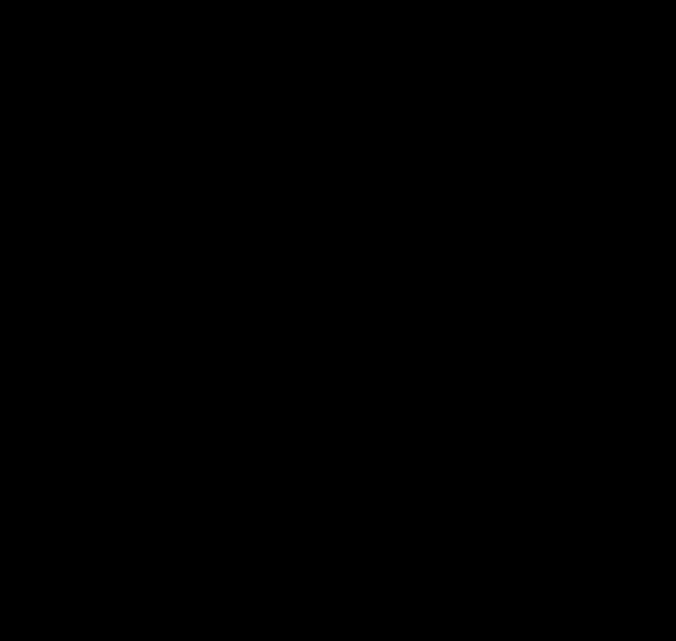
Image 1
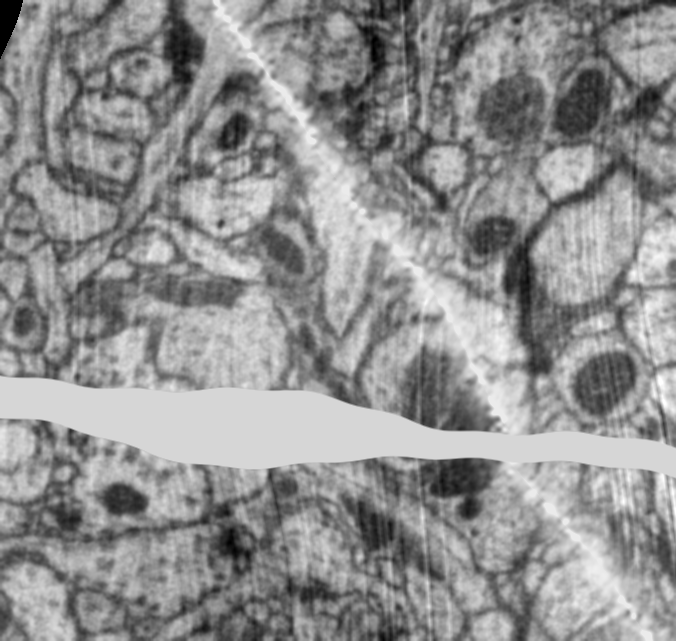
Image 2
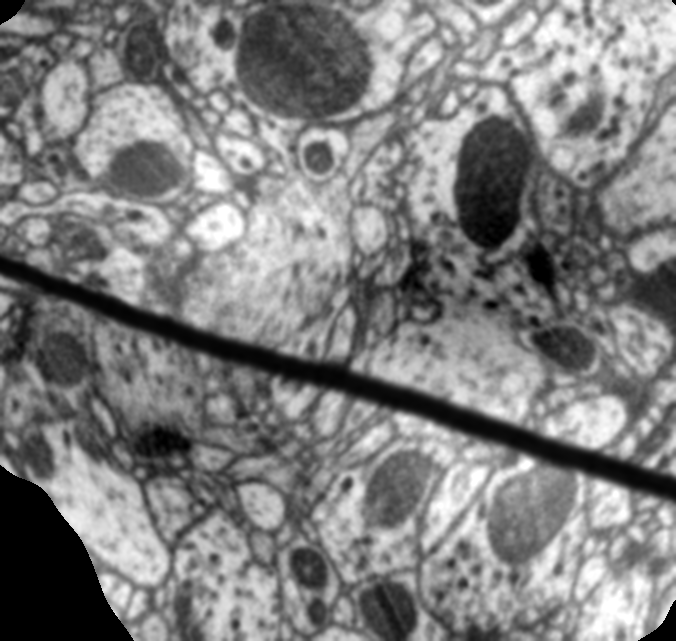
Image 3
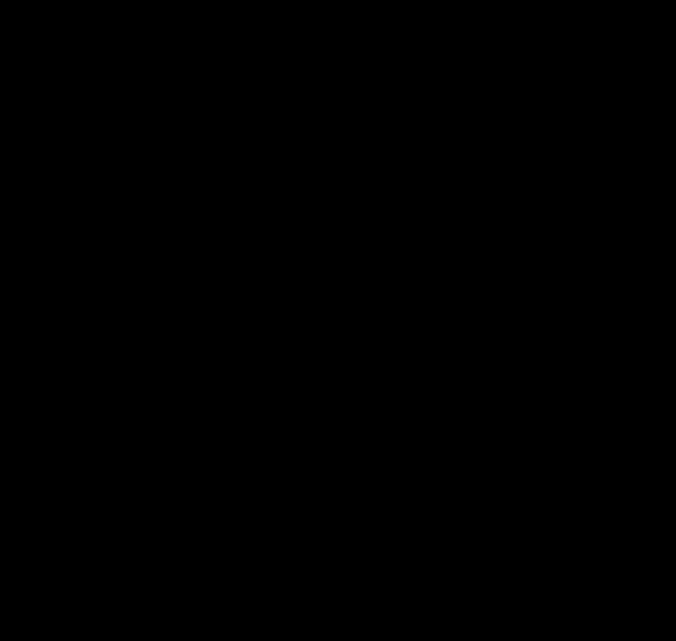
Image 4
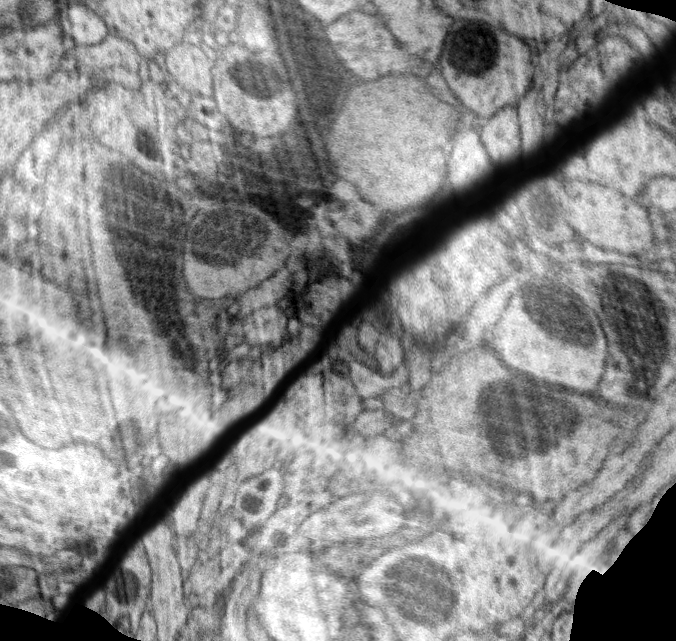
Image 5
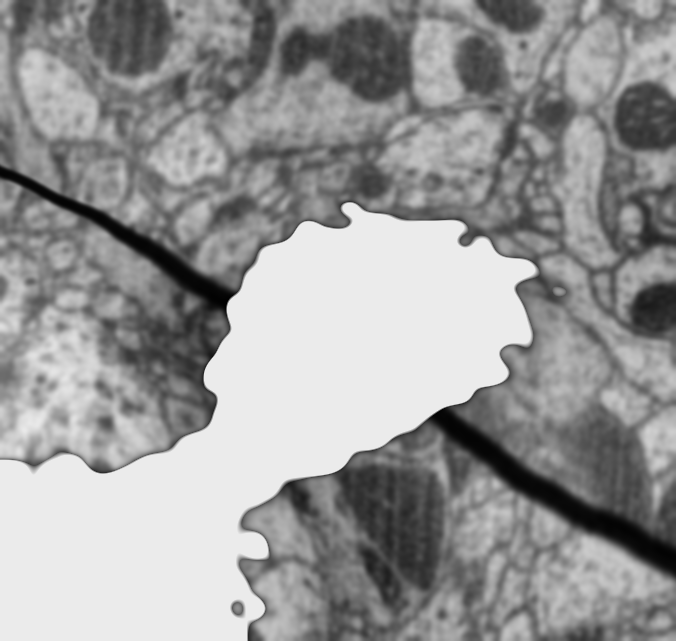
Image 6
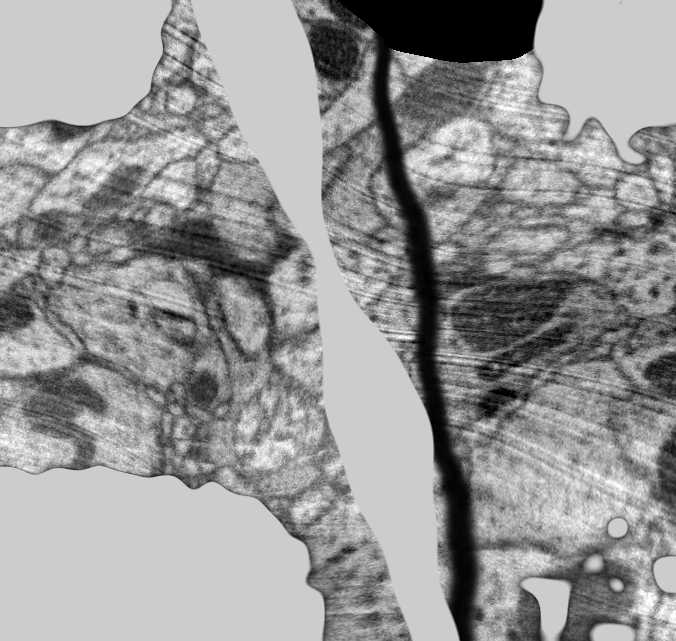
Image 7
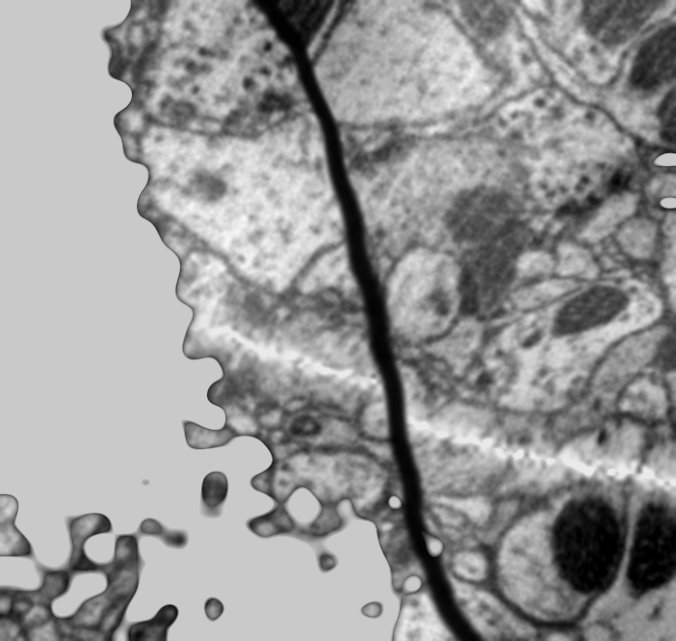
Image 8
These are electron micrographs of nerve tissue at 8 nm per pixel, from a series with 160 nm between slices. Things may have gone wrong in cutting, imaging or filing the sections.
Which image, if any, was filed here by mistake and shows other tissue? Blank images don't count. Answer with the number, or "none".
3

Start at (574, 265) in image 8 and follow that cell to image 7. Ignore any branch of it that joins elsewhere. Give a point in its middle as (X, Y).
(539, 239)

